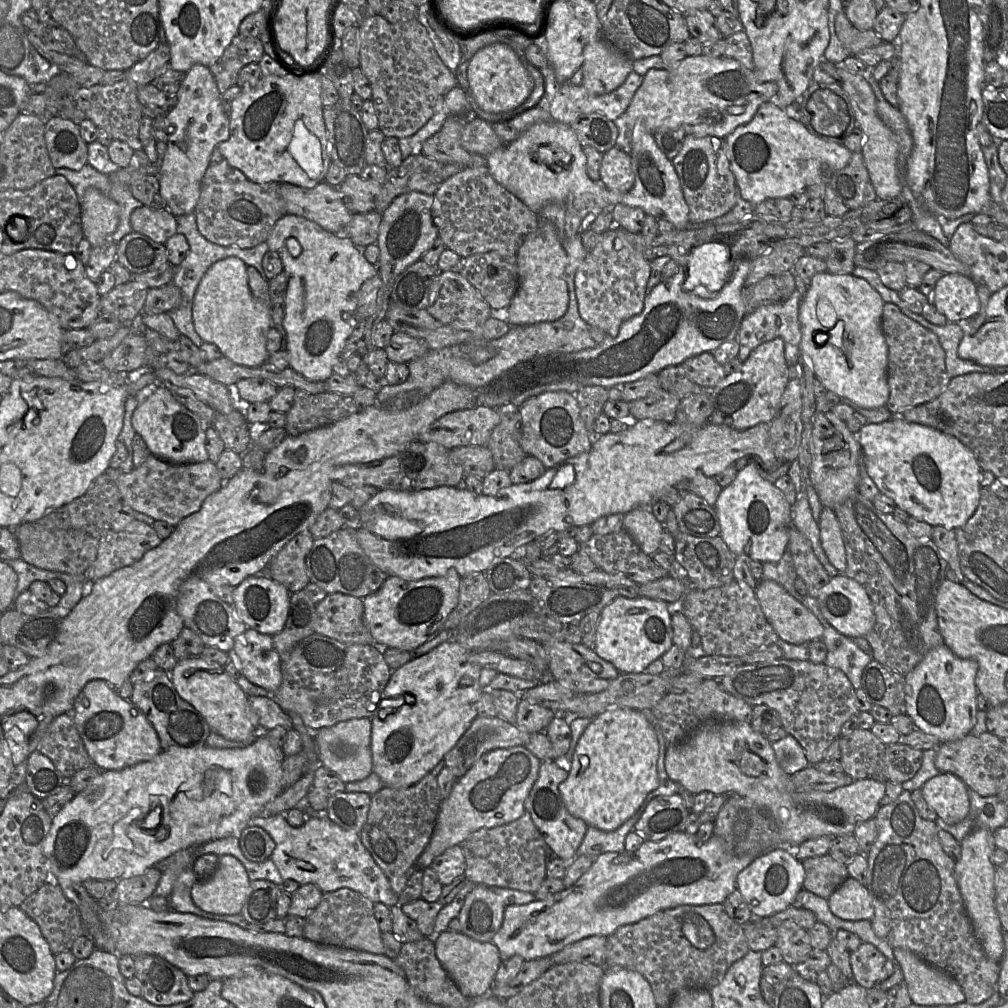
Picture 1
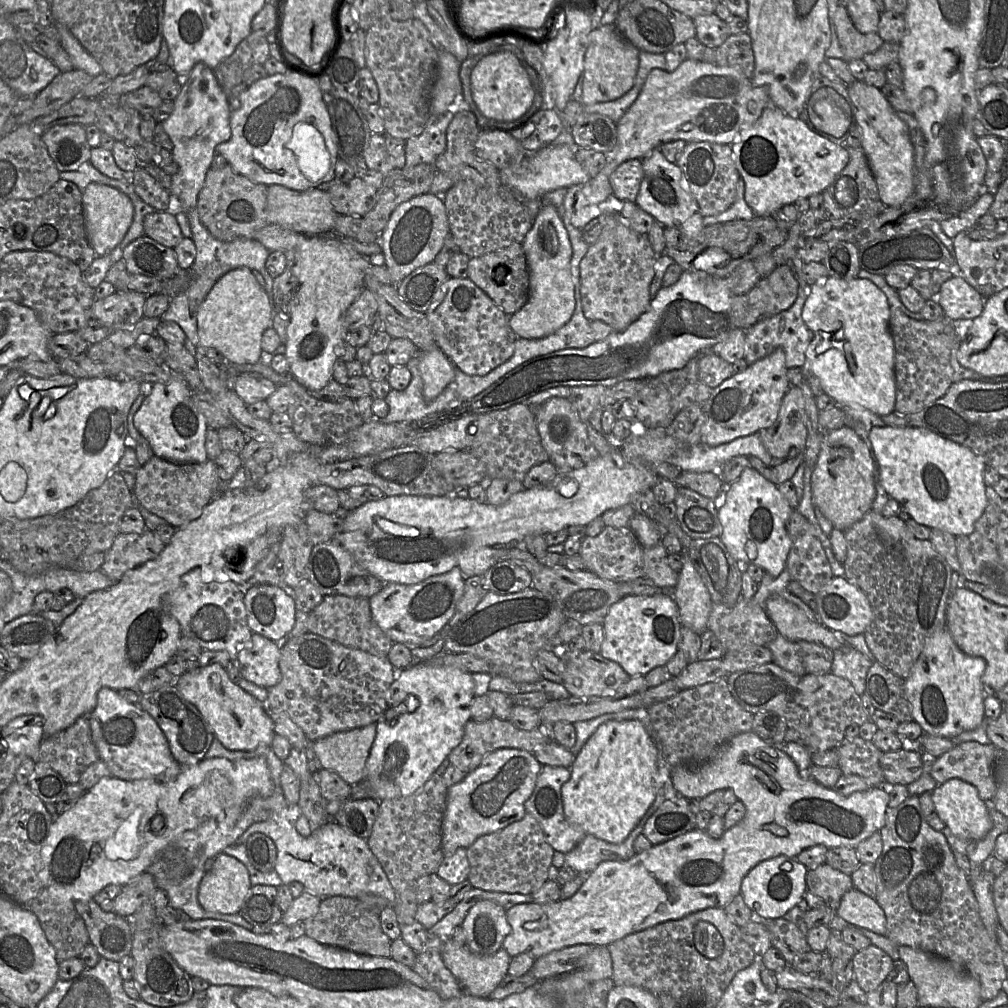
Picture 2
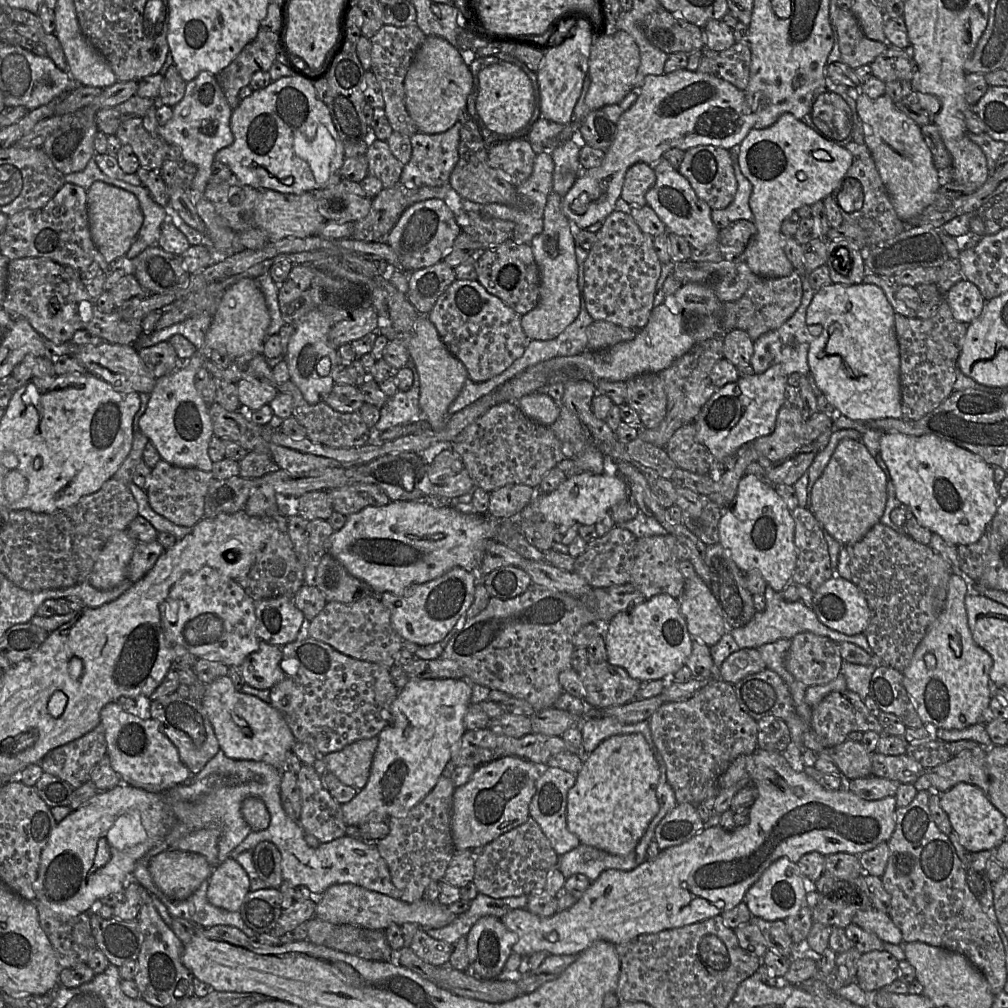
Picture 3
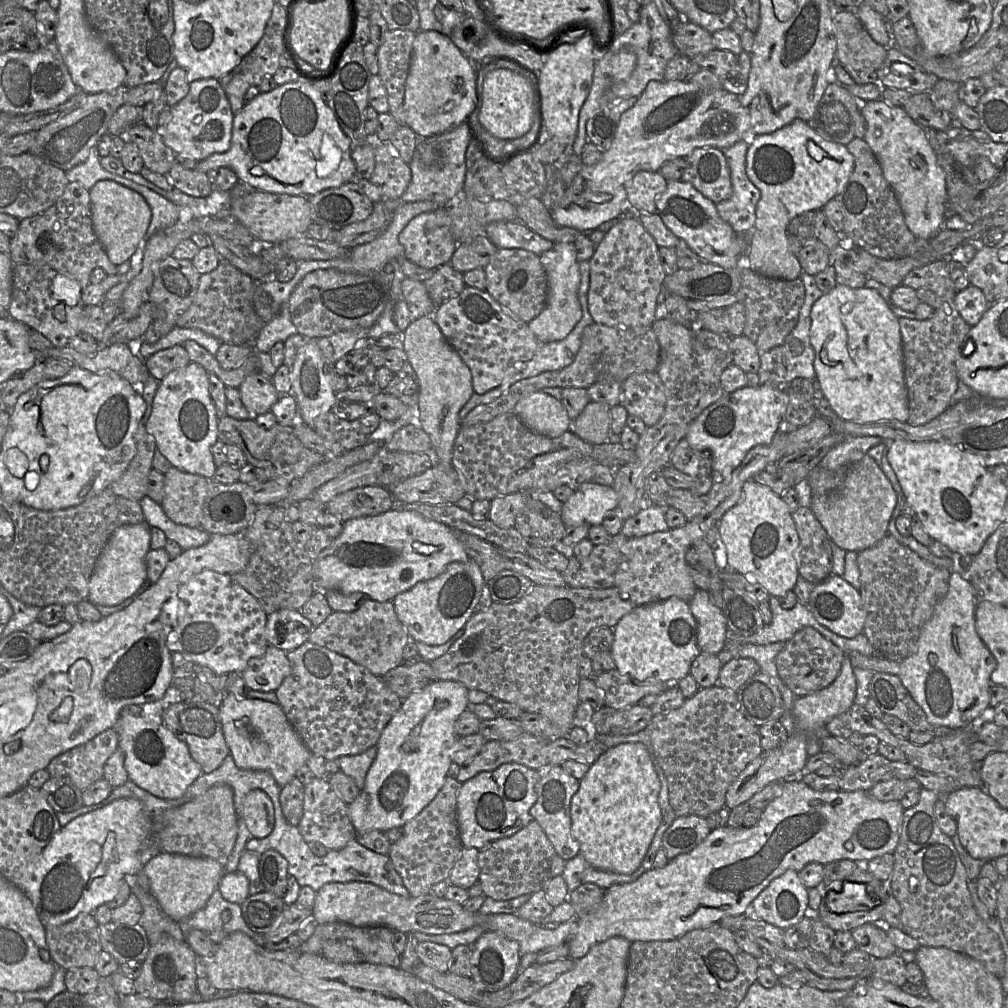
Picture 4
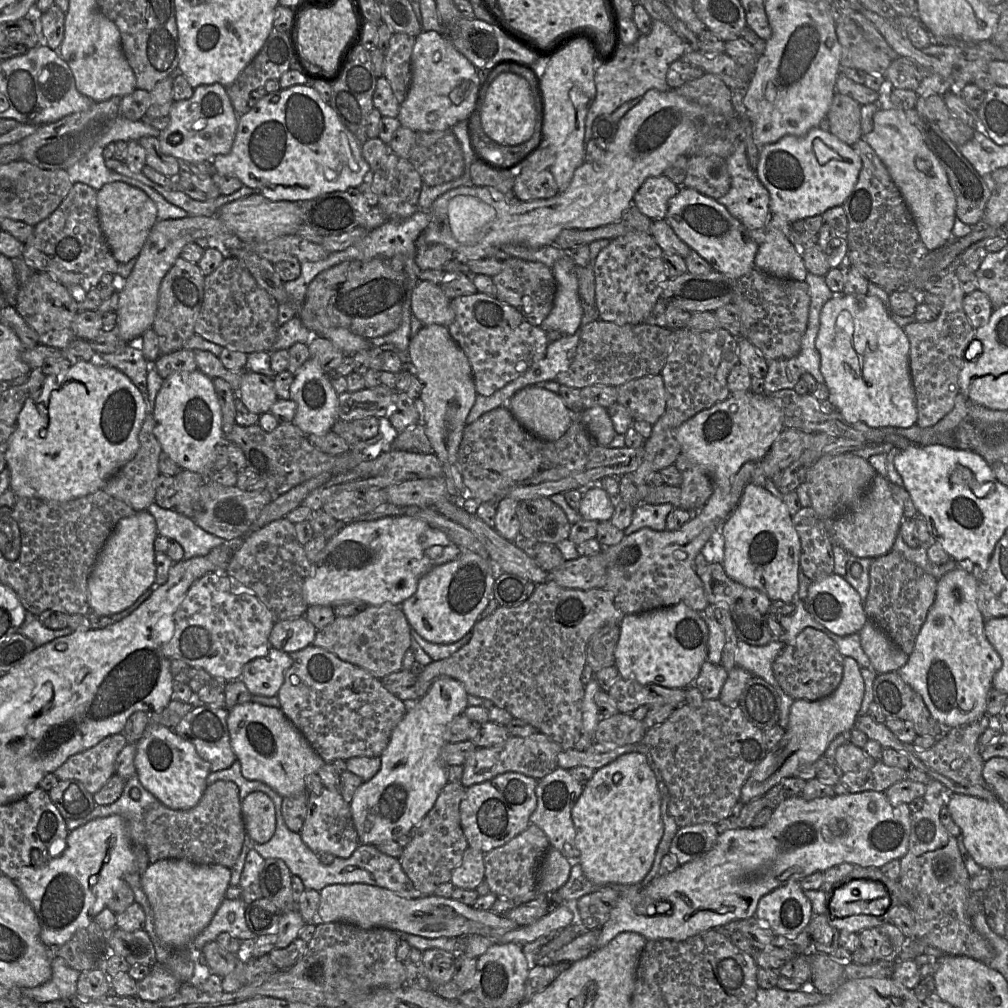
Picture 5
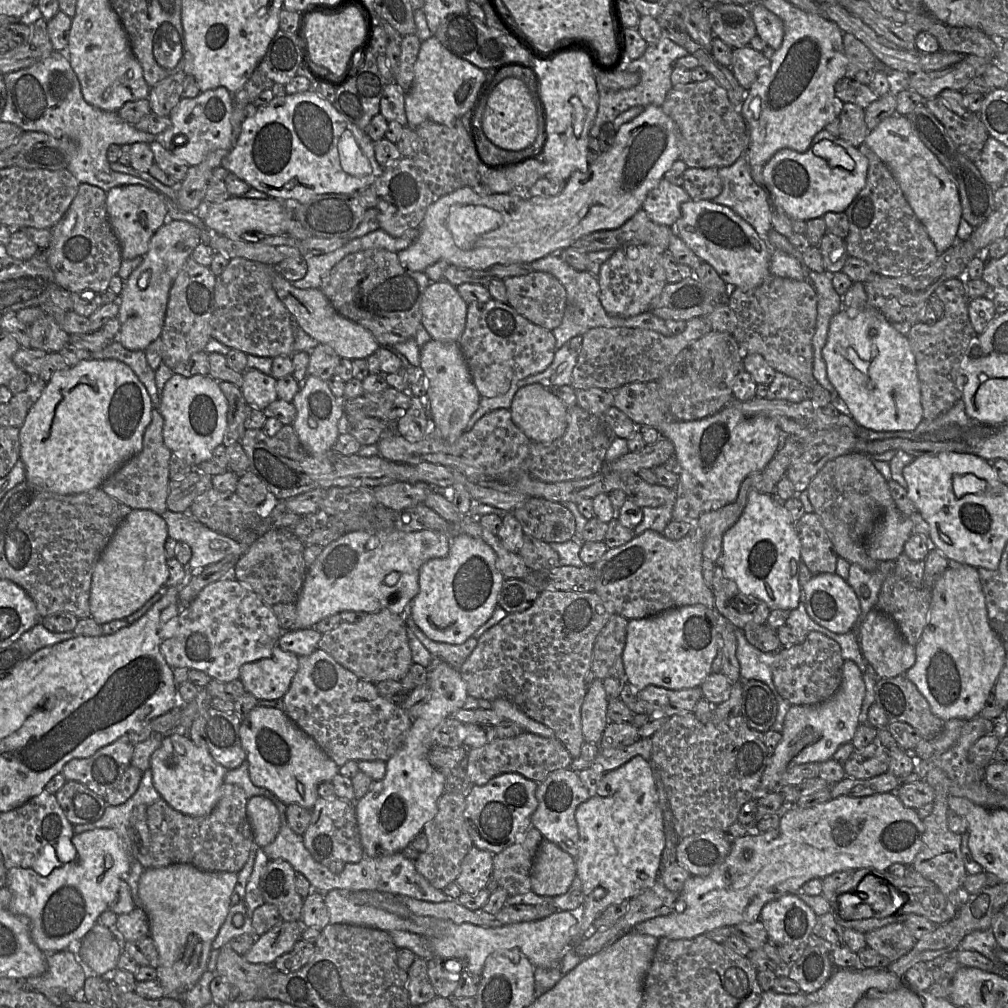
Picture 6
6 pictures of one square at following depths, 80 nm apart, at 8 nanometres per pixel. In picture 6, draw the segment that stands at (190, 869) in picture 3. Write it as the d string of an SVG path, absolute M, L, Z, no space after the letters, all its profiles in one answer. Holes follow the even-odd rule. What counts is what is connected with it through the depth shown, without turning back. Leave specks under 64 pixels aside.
M187 863L151 867L142 873L138 895L148 916L149 935L154 940L159 954L157 979L164 990L164 997L178 998L190 990L207 971L212 943L227 918L237 878L238 874L234 872L207 872Z

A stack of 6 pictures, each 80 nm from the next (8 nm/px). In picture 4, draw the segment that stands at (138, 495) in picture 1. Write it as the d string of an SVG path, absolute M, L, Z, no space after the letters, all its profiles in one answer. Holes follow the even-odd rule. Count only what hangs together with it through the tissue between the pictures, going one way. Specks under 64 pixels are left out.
M173 466L164 474L164 479L164 497L160 505L165 514L177 524L191 528L200 527L209 480Z

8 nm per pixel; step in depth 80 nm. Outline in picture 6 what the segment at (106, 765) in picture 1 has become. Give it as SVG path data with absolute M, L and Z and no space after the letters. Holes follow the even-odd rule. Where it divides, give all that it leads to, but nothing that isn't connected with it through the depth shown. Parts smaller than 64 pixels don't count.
M187 735L164 736L161 746L150 761L152 781L156 790L172 808L193 817L209 815L216 806L227 769L217 763L208 750L199 747Z

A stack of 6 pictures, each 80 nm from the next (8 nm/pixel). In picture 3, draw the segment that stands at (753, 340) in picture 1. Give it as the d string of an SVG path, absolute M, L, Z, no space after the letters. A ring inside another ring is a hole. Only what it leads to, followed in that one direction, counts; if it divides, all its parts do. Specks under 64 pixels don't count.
M807 276L802 278L802 280L804 283L802 285L802 299L795 313L778 329L767 332L753 341L754 352L750 360L750 365L756 374L765 372L775 364L781 365L785 375L793 372L798 372L805 376L810 374L807 356L811 339L806 324L806 312L816 290L810 285Z

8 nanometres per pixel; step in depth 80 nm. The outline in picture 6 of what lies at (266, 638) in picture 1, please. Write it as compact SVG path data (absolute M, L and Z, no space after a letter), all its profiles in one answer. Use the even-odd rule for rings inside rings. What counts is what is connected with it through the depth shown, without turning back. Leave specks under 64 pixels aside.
M277 644L273 649L271 658L243 664L240 668L239 679L246 692L251 693L258 700L282 699L288 691L297 670L298 656L292 652L282 650Z

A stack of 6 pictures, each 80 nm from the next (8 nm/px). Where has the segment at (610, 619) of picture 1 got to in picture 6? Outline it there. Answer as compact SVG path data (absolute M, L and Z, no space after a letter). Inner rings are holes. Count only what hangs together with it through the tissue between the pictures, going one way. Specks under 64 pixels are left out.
M696 604L673 608L642 619L631 619L627 625L626 643L622 654L628 682L639 689L654 685L669 690L700 687L712 672L712 662L720 647L718 619L721 616L715 608L709 609Z

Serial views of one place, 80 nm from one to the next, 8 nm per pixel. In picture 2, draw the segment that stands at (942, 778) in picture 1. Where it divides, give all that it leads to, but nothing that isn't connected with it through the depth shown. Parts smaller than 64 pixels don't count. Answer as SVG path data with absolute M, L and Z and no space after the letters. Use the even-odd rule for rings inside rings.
M953 778L938 784L931 791L935 810L952 833L959 839L969 843L983 839L992 829L993 822L985 801L979 796L978 790L961 779Z

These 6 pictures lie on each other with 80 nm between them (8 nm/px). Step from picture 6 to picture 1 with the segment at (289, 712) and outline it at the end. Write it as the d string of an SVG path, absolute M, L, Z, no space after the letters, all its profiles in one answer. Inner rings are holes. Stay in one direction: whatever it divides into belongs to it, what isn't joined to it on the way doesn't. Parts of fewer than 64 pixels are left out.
M313 633L297 643L288 657L281 661L282 683L273 693L273 699L284 711L298 713L304 724L314 730L352 718L372 718L374 715L384 714L386 716L386 713L380 710L380 702L392 671L385 661L383 648L377 644L348 644Z

